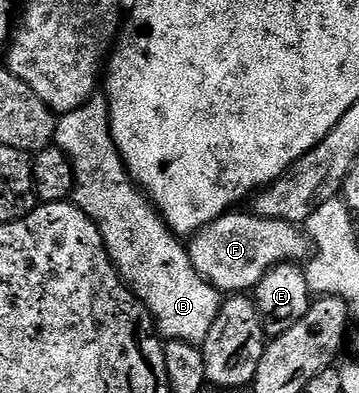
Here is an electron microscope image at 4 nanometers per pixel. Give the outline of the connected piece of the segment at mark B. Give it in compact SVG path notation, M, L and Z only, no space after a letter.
M94 96L79 108L60 115L53 141L73 165L71 195L73 205L80 208L91 219L95 228L99 228L109 259L113 261L117 273L120 274L125 285L132 290L138 302L143 303L149 310L158 335L165 340L204 344L207 340L207 332L211 332L211 324L215 324L221 311L223 295L203 276L199 276L199 272L195 272L186 243L166 226L156 206L145 197L137 183L133 181L133 177L129 175L129 171L126 170L125 161L117 151L111 132L109 99L104 96Z

